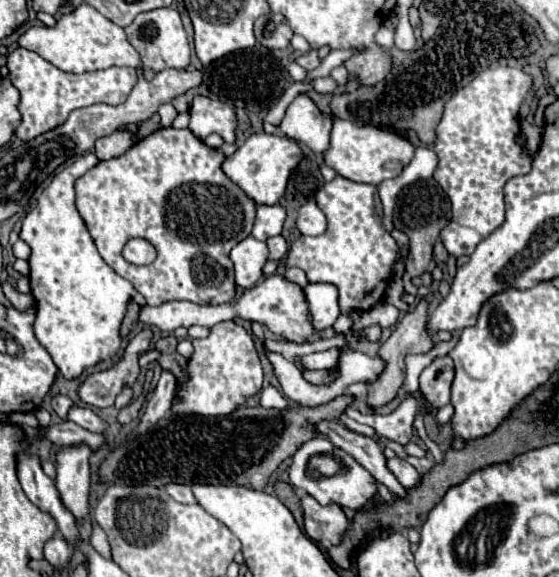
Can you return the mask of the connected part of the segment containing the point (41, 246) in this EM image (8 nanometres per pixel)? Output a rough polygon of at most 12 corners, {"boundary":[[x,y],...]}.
{"boundary":[[85,153],[39,195],[35,337],[67,379],[119,351],[135,287],[75,209]]}

